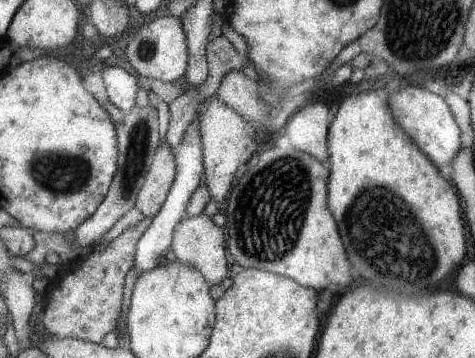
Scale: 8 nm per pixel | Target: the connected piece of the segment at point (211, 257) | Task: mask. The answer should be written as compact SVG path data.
M200 212L197 216L183 217L176 223L170 248L176 260L197 269L211 286L220 284L225 277L228 277L225 238L226 233L222 231L222 227L217 227L208 216Z

